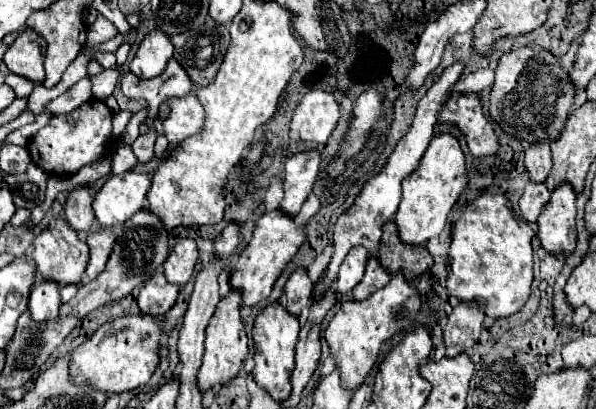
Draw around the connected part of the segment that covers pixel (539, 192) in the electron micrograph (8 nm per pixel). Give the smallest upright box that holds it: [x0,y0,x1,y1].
[519,181,551,223]

